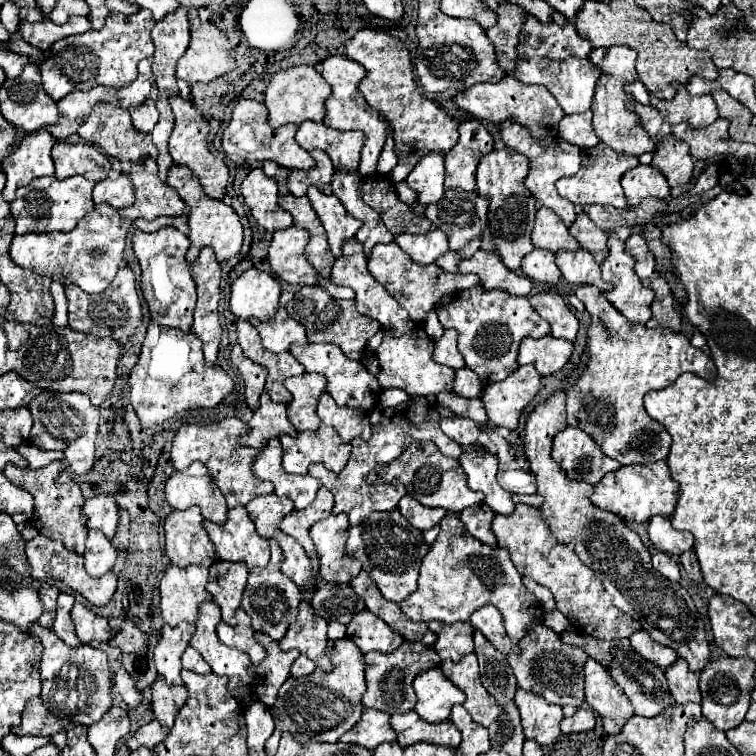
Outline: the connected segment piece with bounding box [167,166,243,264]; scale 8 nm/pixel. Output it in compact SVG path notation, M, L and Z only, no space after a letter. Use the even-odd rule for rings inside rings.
M173 166L167 174L167 184L177 188L177 194L181 196L181 200L185 204L189 204L191 208L191 214L189 214L189 240L191 240L191 248L187 252L187 262L193 264L193 260L197 260L199 252L203 246L211 246L219 264L223 264L225 260L233 258L239 254L241 250L241 244L243 244L243 226L241 226L241 220L239 216L235 214L235 210L231 206L227 206L225 202L219 202L219 200L213 200L209 198L203 188L199 186L199 180L197 178L191 178L187 168L185 166Z

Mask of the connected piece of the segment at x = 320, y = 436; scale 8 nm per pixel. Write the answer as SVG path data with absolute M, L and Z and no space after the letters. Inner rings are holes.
M321 424L319 432L299 432L297 438L281 436L279 440L283 444L283 468L289 474L307 474L309 464L315 464L315 462L321 462L331 472L339 472L343 468L343 460L349 460L349 452L351 452L351 446L341 444L333 428L325 424Z

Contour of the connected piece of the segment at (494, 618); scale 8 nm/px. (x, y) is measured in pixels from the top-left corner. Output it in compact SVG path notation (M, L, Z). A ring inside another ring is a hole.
M485 606L479 608L471 614L471 620L475 630L479 630L501 654L509 654L509 652L519 652L517 644L511 642L511 638L505 632L503 626L503 618L499 614L499 610L495 606Z

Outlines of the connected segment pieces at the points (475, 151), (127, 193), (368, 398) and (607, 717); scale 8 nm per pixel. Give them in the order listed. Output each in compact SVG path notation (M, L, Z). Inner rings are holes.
M479 120L463 122L457 146L445 156L445 188L475 190L475 168L491 148L493 138Z
M121 174L117 180L103 180L97 182L93 188L93 200L95 204L109 204L115 210L127 208L135 202L135 194L133 194L133 186L129 180L129 174Z
M293 344L289 352L295 356L295 360L299 364L303 364L305 372L317 372L327 378L329 394L333 396L333 400L339 406L353 406L353 408L361 408L365 412L371 412L377 406L379 392L381 392L377 378L371 376L361 362L355 362L355 360L349 360L347 356L343 356L339 346L335 346L335 344L307 344L303 348L299 344Z
M593 658L585 662L585 700L601 716L603 730L609 736L617 736L633 716L633 708L623 690Z

